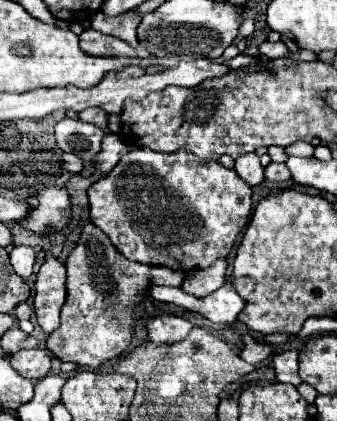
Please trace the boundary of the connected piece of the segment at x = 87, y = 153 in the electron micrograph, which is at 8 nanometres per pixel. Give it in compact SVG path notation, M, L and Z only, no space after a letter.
M63 118L55 124L57 146L63 152L71 152L79 156L83 162L89 162L101 150L103 136L105 132L99 126L81 120Z

